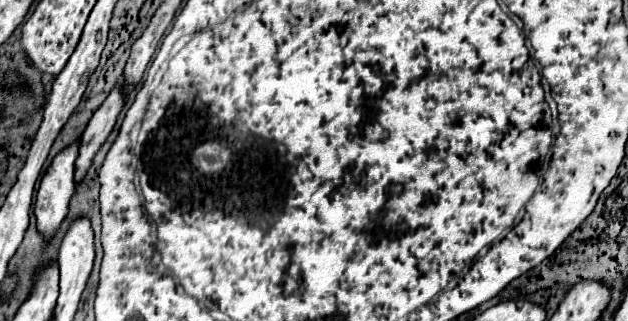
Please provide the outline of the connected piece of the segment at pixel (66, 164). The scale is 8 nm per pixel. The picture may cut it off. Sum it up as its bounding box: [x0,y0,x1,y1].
[35,140,79,238]

